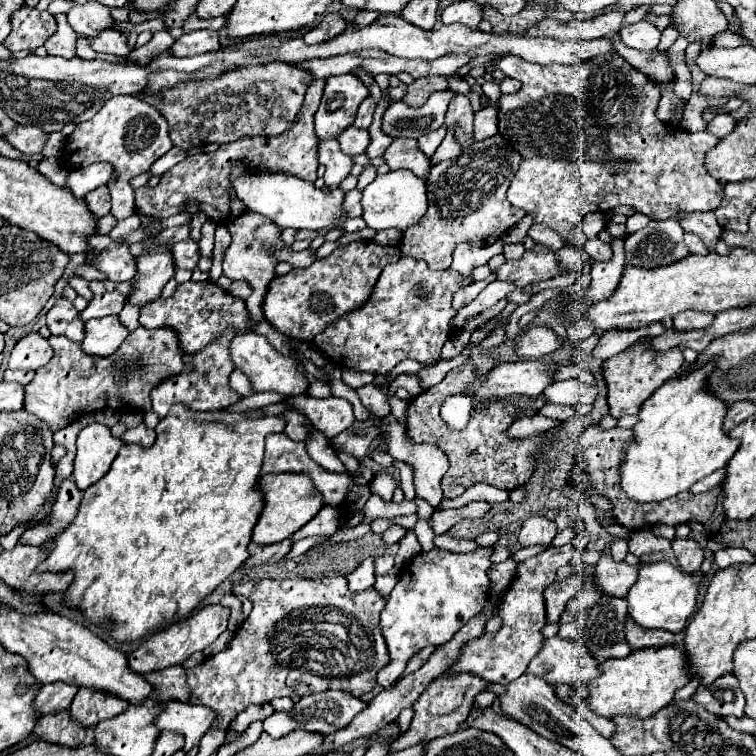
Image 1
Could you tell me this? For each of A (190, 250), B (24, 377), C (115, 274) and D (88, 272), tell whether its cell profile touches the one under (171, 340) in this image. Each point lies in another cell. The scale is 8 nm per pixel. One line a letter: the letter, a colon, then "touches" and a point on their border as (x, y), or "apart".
A: apart
B: touches (31, 380)
C: apart
D: apart

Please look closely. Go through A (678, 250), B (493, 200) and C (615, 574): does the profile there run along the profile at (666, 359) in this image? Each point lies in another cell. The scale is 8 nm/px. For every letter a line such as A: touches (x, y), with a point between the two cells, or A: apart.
A: apart
B: apart
C: apart

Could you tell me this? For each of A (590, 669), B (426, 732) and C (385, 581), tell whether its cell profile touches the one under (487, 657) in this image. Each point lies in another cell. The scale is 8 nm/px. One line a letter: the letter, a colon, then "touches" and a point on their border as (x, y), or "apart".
A: touches (534, 655)
B: touches (467, 673)
C: apart

